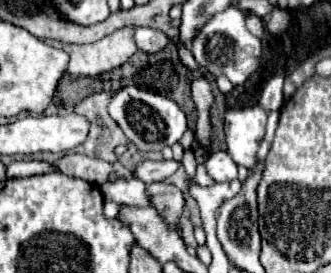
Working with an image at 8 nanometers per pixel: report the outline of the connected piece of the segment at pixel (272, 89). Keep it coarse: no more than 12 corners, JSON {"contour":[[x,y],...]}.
{"contour":[[285,72],[263,88],[259,106],[267,112],[283,106]]}

